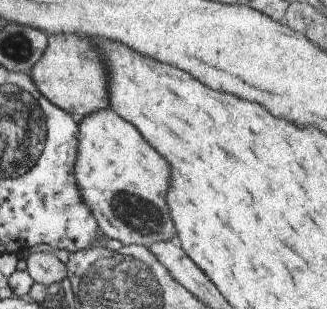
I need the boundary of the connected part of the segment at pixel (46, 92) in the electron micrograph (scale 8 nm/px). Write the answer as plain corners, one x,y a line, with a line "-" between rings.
50,36
42,56
34,63
29,76
37,91
48,102
72,115
77,123
90,113
110,109
106,67
102,64
94,44
90,44
90,40
82,36

